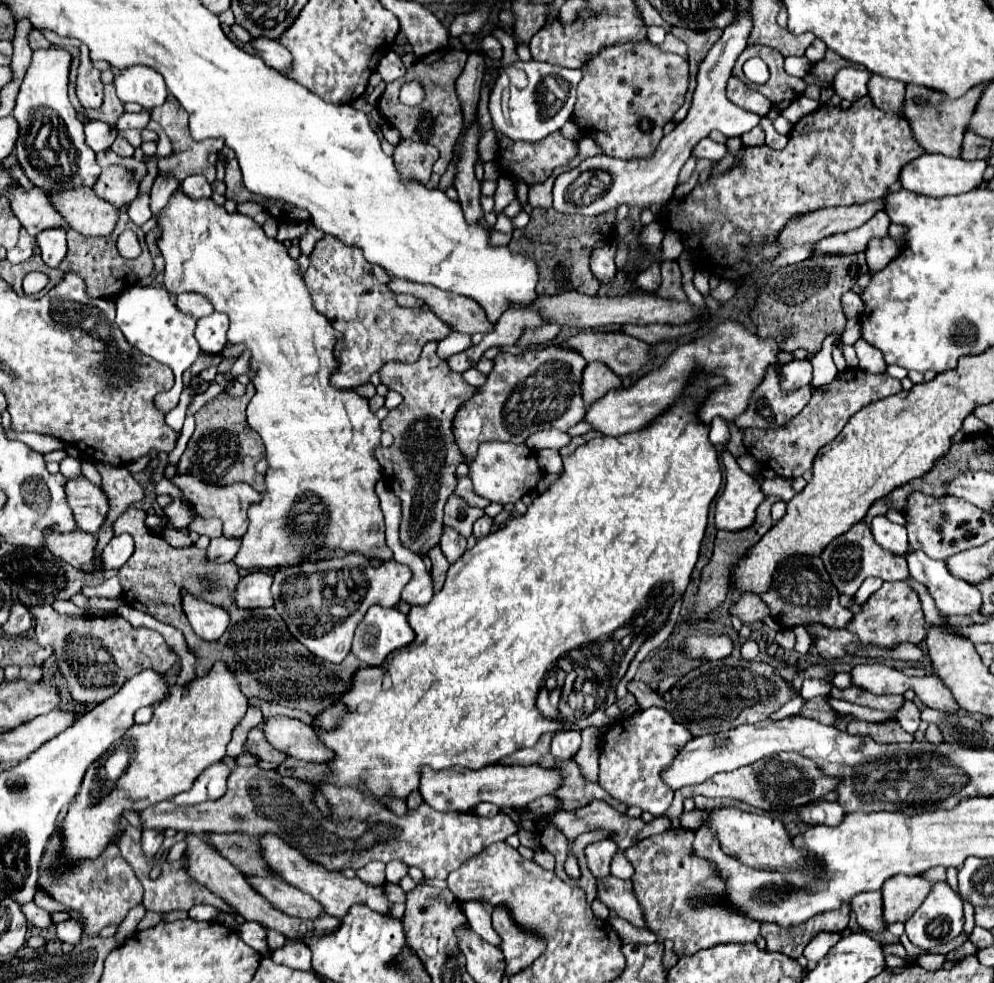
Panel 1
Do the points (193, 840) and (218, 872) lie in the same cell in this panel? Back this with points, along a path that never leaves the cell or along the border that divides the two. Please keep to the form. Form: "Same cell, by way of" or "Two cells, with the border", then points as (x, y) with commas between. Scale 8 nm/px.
Same cell, by way of (206, 854)

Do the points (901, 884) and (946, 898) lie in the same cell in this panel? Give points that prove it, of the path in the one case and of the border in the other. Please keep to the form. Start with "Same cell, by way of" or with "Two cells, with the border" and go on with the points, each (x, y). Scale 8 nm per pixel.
Two cells, with the border (905, 923), (918, 910), (918, 907), (920, 907), (920, 905), (926, 900), (927, 894), (930, 894), (931, 888), (933, 888), (935, 883)

